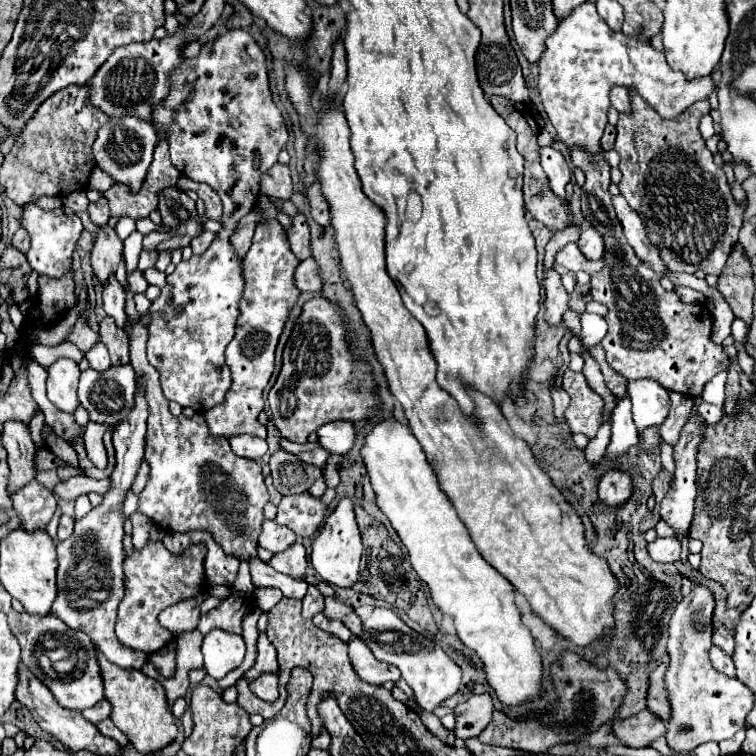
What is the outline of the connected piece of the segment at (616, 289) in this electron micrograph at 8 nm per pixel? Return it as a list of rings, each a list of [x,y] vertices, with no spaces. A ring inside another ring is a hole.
[[[571,148],[569,152],[571,152],[573,166],[583,170],[585,178],[587,178],[585,184],[581,186],[583,216],[597,232],[601,232],[601,236],[605,240],[605,256],[603,256],[605,268],[591,276],[591,294],[597,302],[601,302],[609,308],[609,314],[605,316],[605,320],[609,324],[609,332],[601,342],[607,352],[607,364],[617,374],[621,374],[625,380],[655,378],[655,380],[661,380],[661,384],[665,384],[665,388],[669,388],[673,392],[699,398],[705,384],[717,372],[721,372],[729,366],[729,356],[725,354],[725,348],[711,340],[711,326],[713,326],[711,312],[703,304],[683,304],[675,292],[667,292],[659,284],[659,276],[647,264],[641,264],[641,260],[637,260],[633,248],[627,244],[627,240],[623,236],[621,222],[619,222],[613,202],[611,202],[611,192],[609,192],[611,166],[605,160],[605,152],[603,150],[587,152],[581,148]]]

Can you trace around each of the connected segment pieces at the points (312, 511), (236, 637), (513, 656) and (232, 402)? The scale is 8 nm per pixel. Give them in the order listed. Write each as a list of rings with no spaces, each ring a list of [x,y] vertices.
[[[303,492],[303,494],[285,496],[279,504],[275,520],[291,528],[299,538],[307,538],[319,530],[325,512],[327,508],[319,498],[313,498],[309,492]]]
[[[213,628],[203,636],[201,650],[205,656],[205,670],[215,680],[235,670],[245,658],[243,636],[235,632],[225,632],[221,628]]]
[[[387,416],[375,422],[363,440],[361,456],[369,472],[373,492],[377,494],[379,510],[389,518],[393,530],[401,538],[403,546],[407,548],[411,566],[415,568],[417,576],[429,586],[435,606],[443,614],[453,618],[457,638],[467,648],[471,648],[477,654],[477,658],[483,662],[485,680],[495,690],[499,702],[505,706],[521,706],[521,704],[527,704],[539,698],[541,682],[543,682],[541,654],[535,648],[531,630],[521,620],[521,612],[515,604],[513,584],[501,572],[497,572],[487,560],[483,560],[483,556],[479,554],[477,546],[473,544],[469,536],[469,530],[459,520],[447,494],[441,490],[437,474],[433,466],[429,464],[423,446],[417,442],[411,428],[407,426],[407,422],[395,416]]]
[[[259,196],[257,204],[265,208],[265,224],[257,226],[253,244],[247,256],[243,258],[245,292],[239,306],[241,316],[237,320],[237,334],[225,352],[227,366],[231,368],[233,376],[233,386],[229,390],[229,396],[225,398],[225,404],[219,404],[217,408],[205,412],[209,430],[217,436],[235,436],[249,432],[267,438],[266,426],[257,420],[259,412],[262,412],[265,406],[263,388],[267,386],[273,372],[275,346],[283,332],[285,320],[299,298],[297,286],[293,284],[293,272],[299,262],[293,260],[293,252],[289,252],[289,242],[285,240],[285,230],[275,218],[277,208],[267,196]]]

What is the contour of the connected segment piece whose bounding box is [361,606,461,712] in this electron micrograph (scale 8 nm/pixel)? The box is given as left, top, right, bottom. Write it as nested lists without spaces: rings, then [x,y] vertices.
[[[373,608],[371,616],[363,620],[363,636],[361,640],[371,648],[377,660],[393,664],[401,670],[403,680],[413,688],[415,700],[423,710],[435,710],[443,700],[451,698],[459,692],[461,668],[439,648],[437,642],[421,636],[411,630],[393,610],[389,608]]]

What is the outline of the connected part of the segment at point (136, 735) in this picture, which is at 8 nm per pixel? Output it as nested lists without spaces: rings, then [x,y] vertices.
[[[97,652],[97,658],[99,658],[101,674],[105,680],[105,698],[113,706],[111,718],[115,726],[127,734],[129,742],[137,748],[137,752],[153,754],[165,748],[167,744],[171,744],[177,736],[177,718],[171,712],[171,706],[167,702],[167,694],[161,682],[157,682],[155,678],[149,678],[141,670],[117,668],[117,664],[105,660],[101,652]]]

